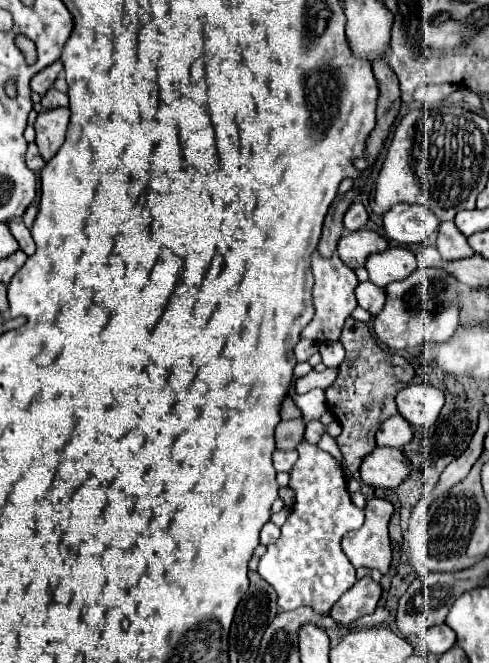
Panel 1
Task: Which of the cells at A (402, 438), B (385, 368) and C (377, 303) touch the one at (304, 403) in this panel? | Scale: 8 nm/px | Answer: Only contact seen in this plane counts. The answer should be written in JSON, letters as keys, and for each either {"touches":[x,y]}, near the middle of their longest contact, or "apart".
{"A":"apart","B":{"touches":[326,400]},"C":"apart"}

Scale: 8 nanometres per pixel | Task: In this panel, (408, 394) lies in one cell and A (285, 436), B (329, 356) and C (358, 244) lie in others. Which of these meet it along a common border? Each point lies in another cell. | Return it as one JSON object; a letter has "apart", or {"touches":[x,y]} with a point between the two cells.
{"A":"apart","B":"apart","C":"apart"}

